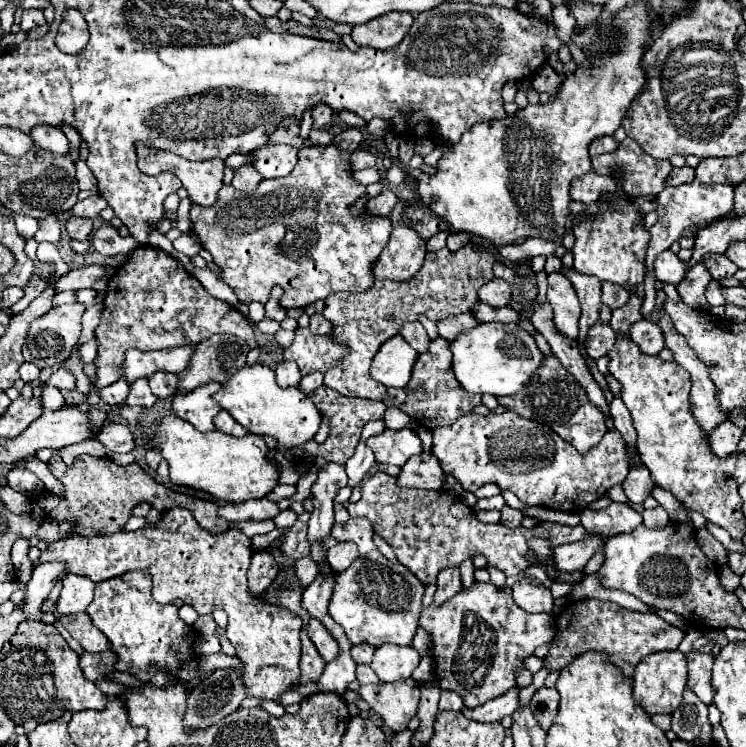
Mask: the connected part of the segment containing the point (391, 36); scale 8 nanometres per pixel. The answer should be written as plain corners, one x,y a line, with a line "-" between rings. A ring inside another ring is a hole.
404,12
382,14
372,22
354,26
350,36
358,46
372,46
378,50
386,50
396,46
408,34
412,22
414,22
412,14

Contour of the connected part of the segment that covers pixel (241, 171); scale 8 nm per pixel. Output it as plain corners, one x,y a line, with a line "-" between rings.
246,164
234,170
232,186
236,186
236,190
240,192
254,192
260,182
262,182
262,174
252,164

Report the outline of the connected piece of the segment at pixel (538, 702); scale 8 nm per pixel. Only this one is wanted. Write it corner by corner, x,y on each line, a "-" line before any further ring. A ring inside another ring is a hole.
540,688
530,700
530,708
536,714
536,720
540,722
542,730
550,730
556,714
558,714
558,700
560,694
554,688

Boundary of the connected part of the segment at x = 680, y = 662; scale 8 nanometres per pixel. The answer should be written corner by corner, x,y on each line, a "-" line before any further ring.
670,650
670,652
652,654
636,666
636,672
632,676
634,700
648,714
672,714
682,702
682,694
684,694
684,688
686,688
686,678
688,678
686,656
682,652

